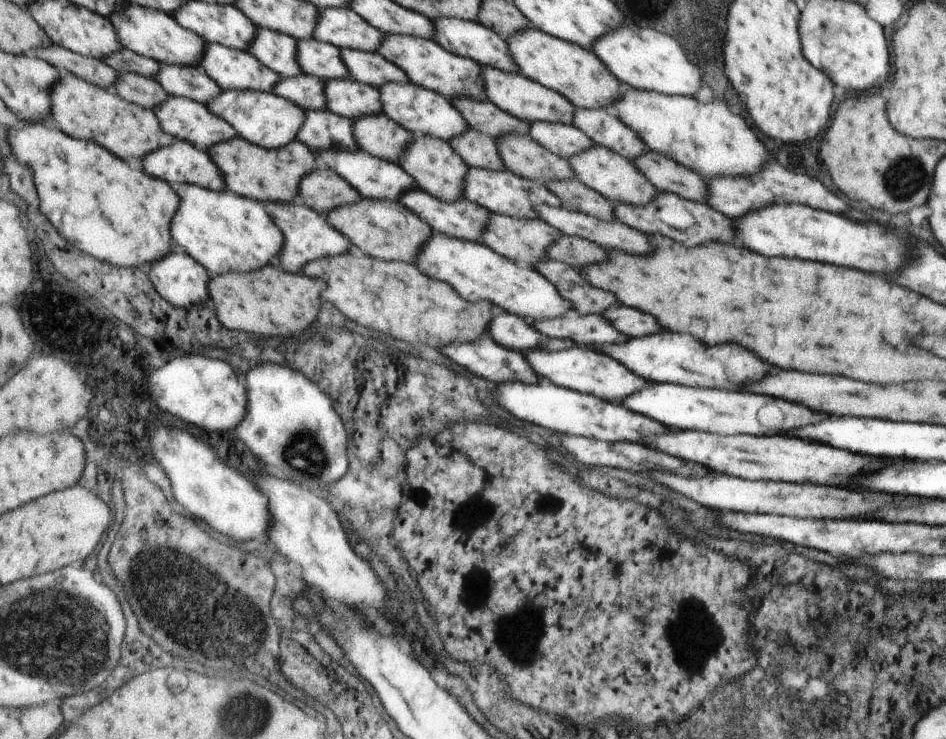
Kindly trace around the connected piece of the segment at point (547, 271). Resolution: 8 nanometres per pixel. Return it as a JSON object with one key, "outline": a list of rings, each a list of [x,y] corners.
{"outline":[[[552,259],[542,260],[536,264],[536,271],[544,275],[558,288],[563,299],[573,303],[573,308],[581,315],[604,314],[612,304],[619,300],[612,291],[594,287],[579,270],[563,262]]]}

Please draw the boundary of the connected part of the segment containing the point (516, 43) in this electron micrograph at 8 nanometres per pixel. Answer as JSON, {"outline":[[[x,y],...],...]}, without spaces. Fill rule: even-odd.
{"outline":[[[534,26],[514,32],[506,41],[521,75],[564,95],[576,107],[611,111],[614,102],[618,102],[622,96],[616,76],[604,66],[603,60],[593,49],[586,50],[578,44],[554,38]]]}

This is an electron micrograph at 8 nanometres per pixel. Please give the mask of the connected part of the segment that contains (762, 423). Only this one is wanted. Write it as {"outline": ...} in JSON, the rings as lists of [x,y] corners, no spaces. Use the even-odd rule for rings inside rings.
{"outline":[[[651,382],[648,388],[624,398],[622,405],[628,410],[644,414],[666,427],[719,435],[768,434],[768,436],[772,436],[780,430],[790,430],[790,428],[820,420],[820,414],[814,414],[806,406],[800,406],[794,402],[784,402],[784,400],[772,398],[772,396],[754,394],[744,390],[728,392],[728,390],[715,388],[678,386],[678,384],[668,384],[668,382]]]}

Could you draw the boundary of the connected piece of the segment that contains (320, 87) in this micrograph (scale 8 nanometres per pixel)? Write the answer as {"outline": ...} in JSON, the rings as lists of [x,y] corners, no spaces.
{"outline":[[[308,73],[300,74],[296,78],[286,78],[276,86],[274,92],[277,95],[288,98],[309,110],[329,110],[328,94],[326,92],[327,81]]]}

